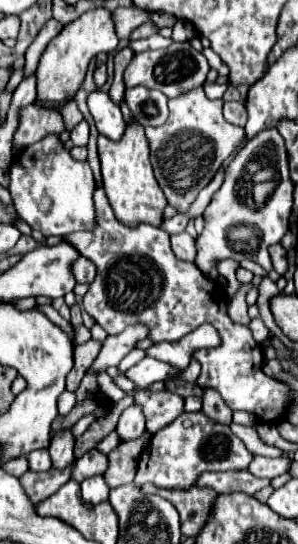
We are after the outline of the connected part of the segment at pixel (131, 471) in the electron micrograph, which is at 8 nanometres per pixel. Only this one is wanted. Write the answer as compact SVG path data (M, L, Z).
M145 430L139 438L128 441L126 445L116 447L108 455L110 465L108 465L103 477L112 489L134 481L134 477L136 477L136 461L140 457L140 453L148 446L150 438L150 434Z

